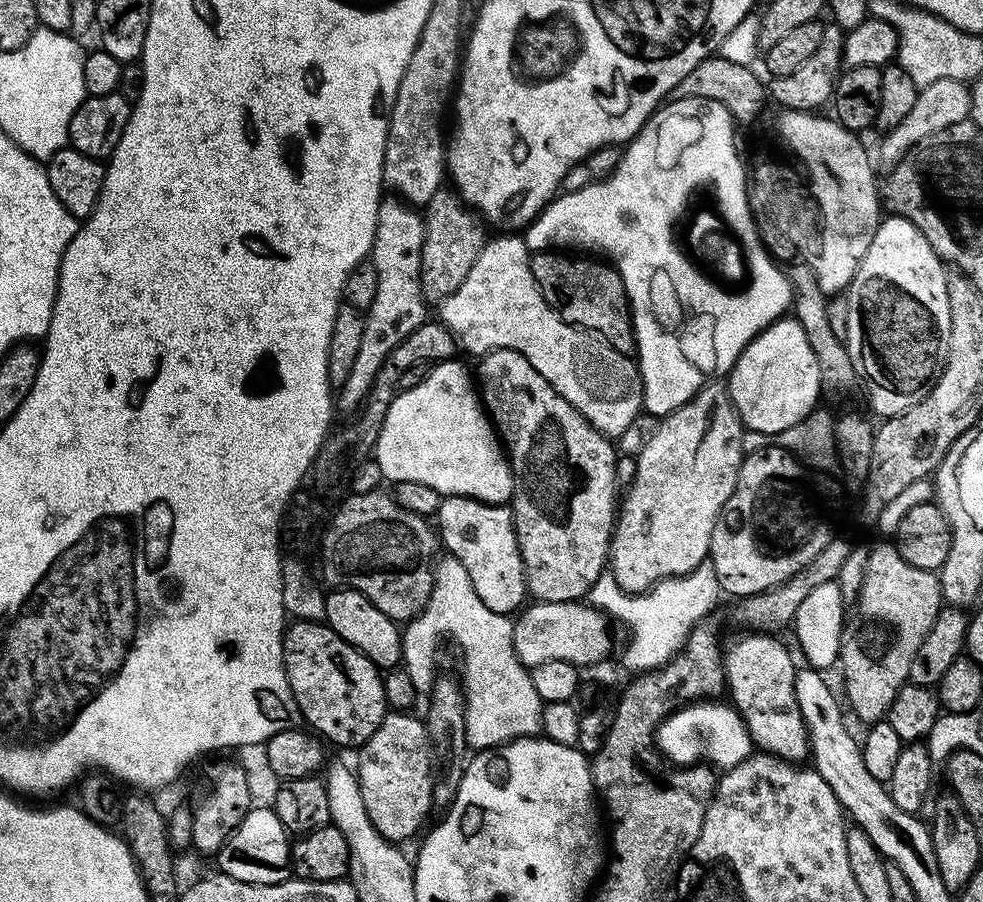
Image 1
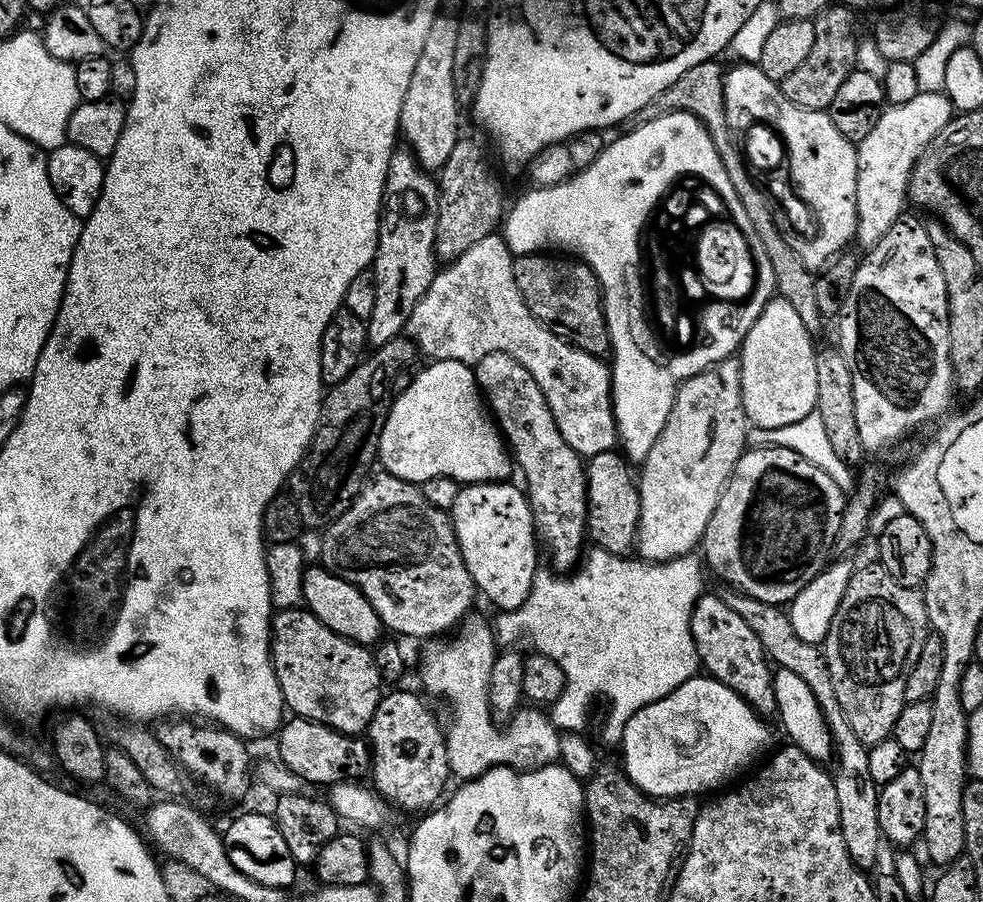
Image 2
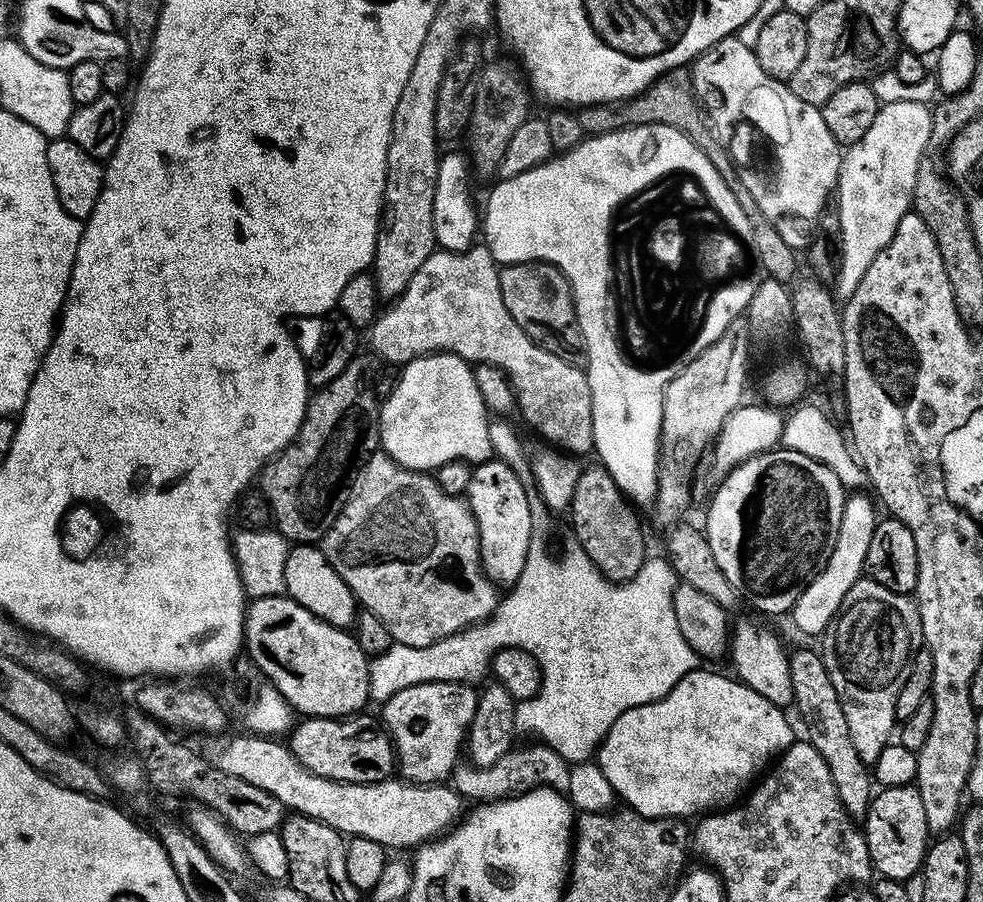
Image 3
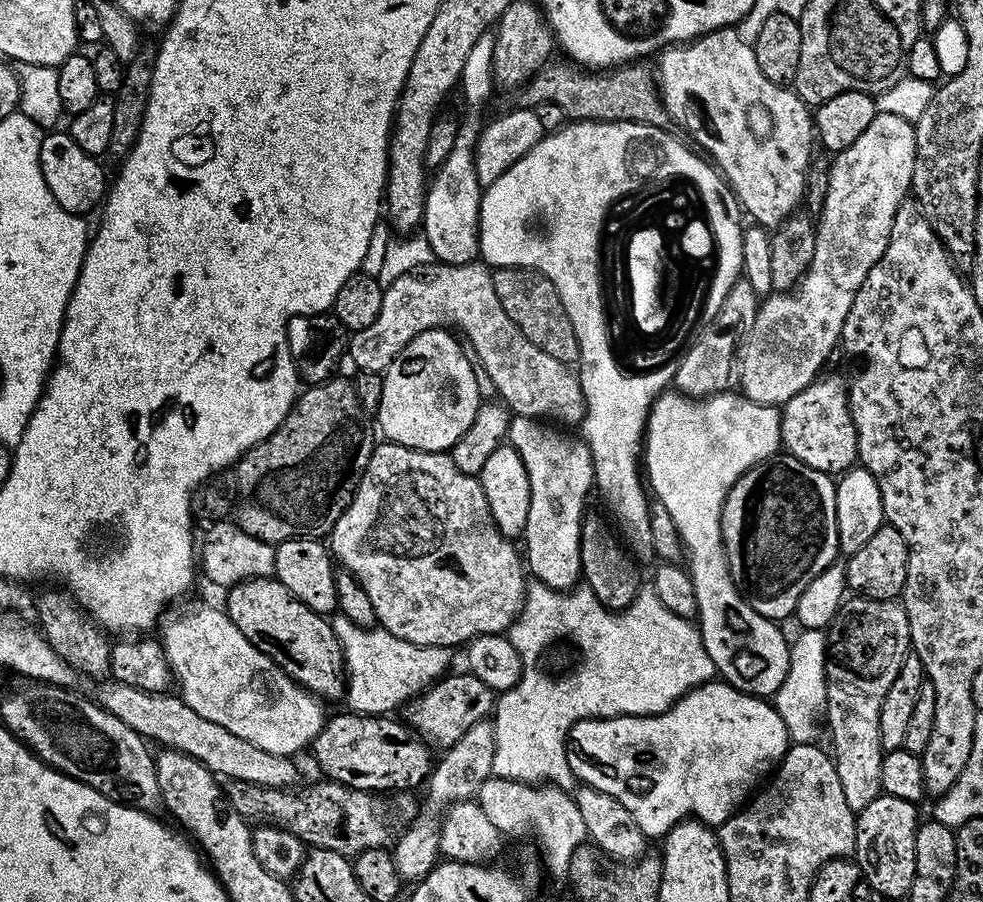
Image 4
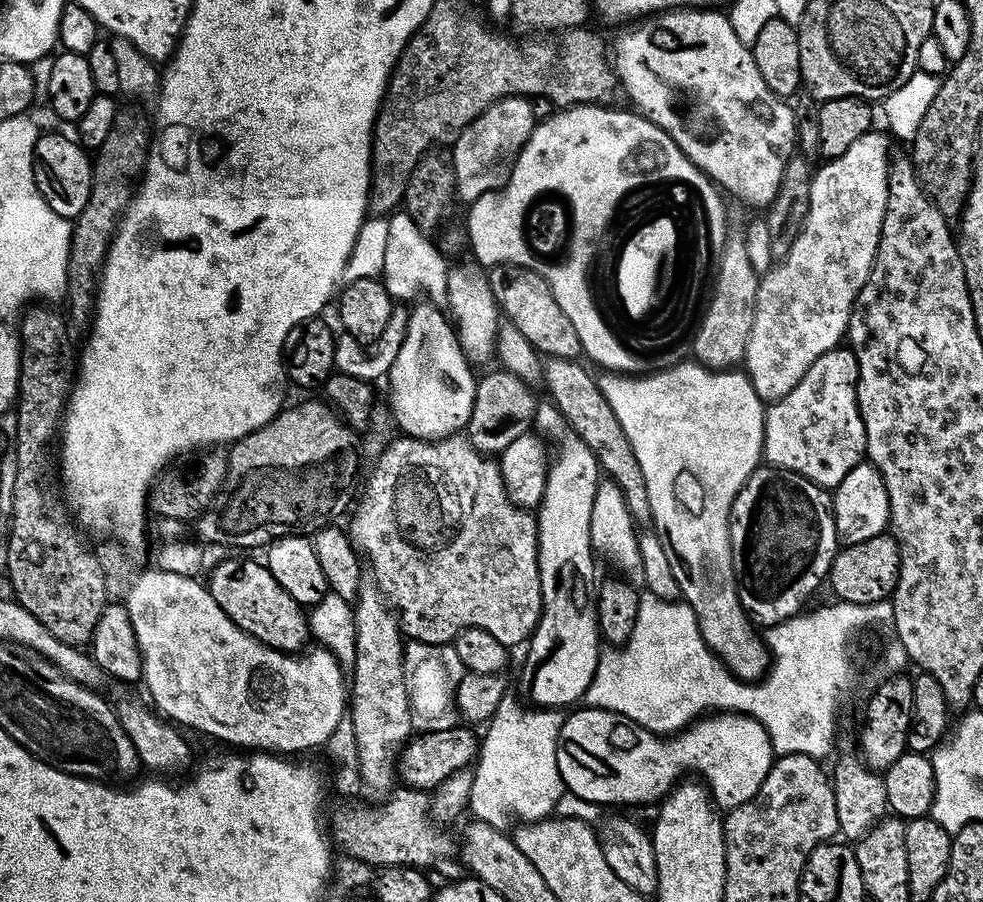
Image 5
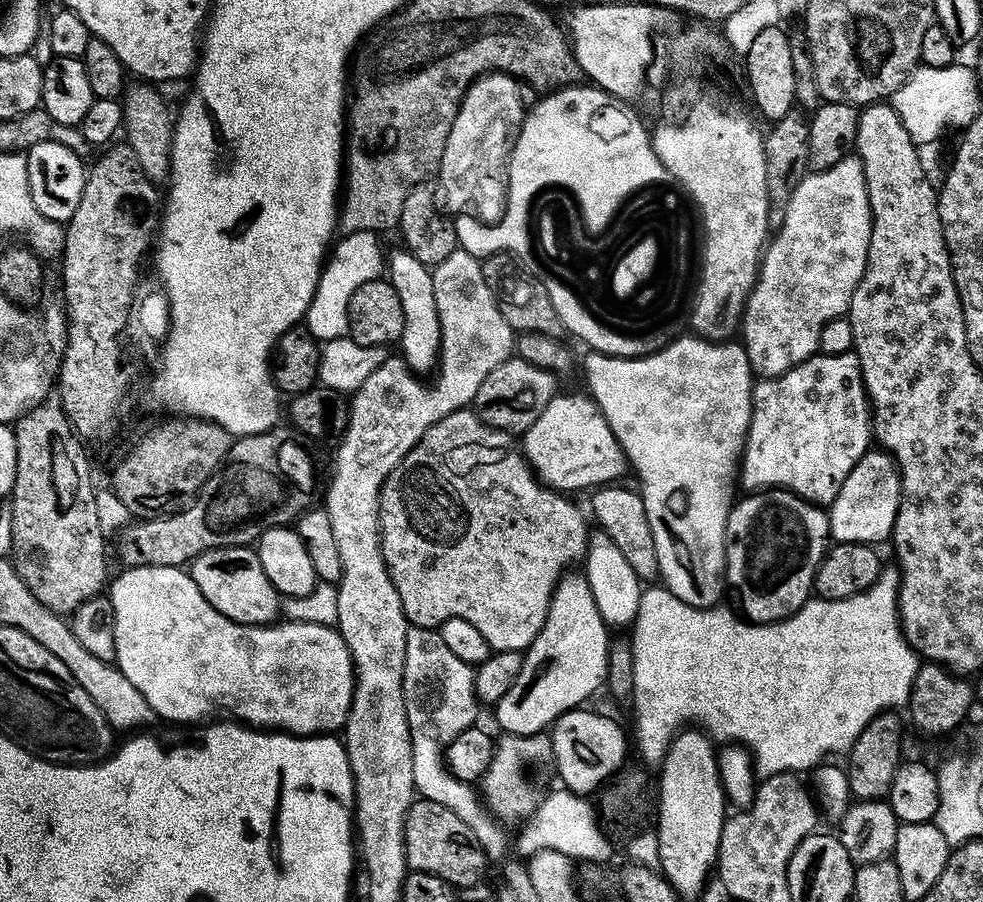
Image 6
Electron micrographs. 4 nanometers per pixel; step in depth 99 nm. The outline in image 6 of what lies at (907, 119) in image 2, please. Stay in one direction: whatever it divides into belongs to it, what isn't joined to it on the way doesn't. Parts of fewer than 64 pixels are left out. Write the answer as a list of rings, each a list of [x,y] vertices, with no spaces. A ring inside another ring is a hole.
[[[853,154],[847,156],[838,166],[830,166],[830,170],[821,172],[809,171],[800,185],[792,190],[792,197],[788,200],[784,212],[784,225],[780,229],[775,229],[766,251],[763,253],[760,270],[756,278],[756,285],[752,288],[752,295],[748,297],[747,305],[744,309],[744,318],[742,321],[742,343],[748,362],[752,365],[752,371],[757,377],[767,378],[769,376],[781,376],[783,372],[789,372],[794,366],[798,366],[803,360],[808,360],[817,355],[820,344],[820,335],[824,332],[824,327],[831,320],[836,320],[847,313],[854,290],[866,270],[866,258],[870,250],[870,230],[872,229],[872,211],[870,210],[870,198],[866,190],[866,178],[864,177],[864,167],[859,156]]]

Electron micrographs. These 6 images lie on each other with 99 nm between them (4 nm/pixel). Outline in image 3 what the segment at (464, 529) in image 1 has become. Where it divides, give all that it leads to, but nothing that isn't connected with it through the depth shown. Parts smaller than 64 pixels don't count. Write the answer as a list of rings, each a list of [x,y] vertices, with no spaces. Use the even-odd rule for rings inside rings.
[[[495,458],[475,465],[466,493],[466,503],[478,526],[480,565],[484,567],[484,573],[491,578],[493,584],[510,586],[518,574],[522,574],[522,566],[526,566],[534,523],[530,514],[530,502],[526,498],[522,482],[518,482],[518,474],[514,474],[506,462]]]

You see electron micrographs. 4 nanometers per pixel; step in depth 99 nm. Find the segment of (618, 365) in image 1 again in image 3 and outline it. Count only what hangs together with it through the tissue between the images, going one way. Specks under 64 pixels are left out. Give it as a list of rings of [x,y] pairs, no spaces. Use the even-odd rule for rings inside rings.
[[[473,246],[465,252],[432,252],[430,258],[426,258],[426,262],[418,266],[404,293],[391,301],[390,306],[385,307],[370,325],[373,348],[371,351],[381,361],[384,359],[386,363],[396,364],[395,366],[406,365],[414,358],[427,356],[430,352],[454,352],[469,362],[493,364],[495,368],[503,370],[512,384],[518,412],[520,408],[525,422],[534,431],[541,432],[549,440],[549,445],[568,454],[591,453],[592,399],[585,369],[575,368],[574,365],[567,364],[569,361],[565,357],[555,356],[550,350],[538,346],[522,330],[522,326],[518,326],[518,322],[510,318],[506,302],[502,302],[499,277],[500,268],[486,246]]]

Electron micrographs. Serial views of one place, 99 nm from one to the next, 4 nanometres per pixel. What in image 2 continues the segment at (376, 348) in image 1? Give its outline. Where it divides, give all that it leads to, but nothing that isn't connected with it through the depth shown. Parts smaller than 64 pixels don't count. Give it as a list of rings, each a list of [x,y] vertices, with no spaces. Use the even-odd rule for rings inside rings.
[[[407,150],[393,151],[384,183],[376,257],[370,265],[374,278],[374,314],[366,321],[368,343],[380,348],[408,327],[408,319],[426,294],[438,271],[436,223],[438,184]]]

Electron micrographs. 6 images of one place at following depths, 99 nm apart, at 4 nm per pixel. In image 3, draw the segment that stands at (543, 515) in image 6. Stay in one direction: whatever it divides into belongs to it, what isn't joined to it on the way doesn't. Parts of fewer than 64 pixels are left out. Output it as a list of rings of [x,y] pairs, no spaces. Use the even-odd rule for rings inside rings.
[[[377,450],[358,470],[358,478],[354,478],[348,500],[342,506],[338,518],[330,526],[330,530],[322,537],[322,547],[328,564],[339,574],[342,582],[350,586],[350,590],[356,596],[356,603],[363,611],[374,614],[386,630],[390,630],[393,641],[406,646],[430,646],[450,634],[459,632],[461,628],[469,628],[472,624],[479,624],[492,615],[498,603],[498,588],[491,578],[484,573],[484,567],[480,565],[480,539],[478,538],[478,526],[474,514],[468,509],[467,503],[461,497],[446,494],[442,486],[438,486],[435,475],[428,472],[416,472],[412,468],[404,468],[398,462],[394,462],[383,450]]]

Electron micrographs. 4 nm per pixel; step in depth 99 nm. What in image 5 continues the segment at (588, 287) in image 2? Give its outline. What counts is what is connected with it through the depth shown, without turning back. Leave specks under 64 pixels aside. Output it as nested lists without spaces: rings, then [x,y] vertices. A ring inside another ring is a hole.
[[[494,264],[487,269],[487,273],[492,297],[496,299],[496,307],[503,319],[513,324],[522,338],[526,338],[526,342],[530,342],[541,357],[575,360],[581,355],[578,330],[574,330],[570,318],[562,314],[562,306],[558,306],[550,286],[537,272],[520,264]]]

